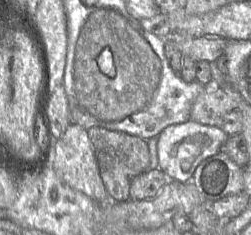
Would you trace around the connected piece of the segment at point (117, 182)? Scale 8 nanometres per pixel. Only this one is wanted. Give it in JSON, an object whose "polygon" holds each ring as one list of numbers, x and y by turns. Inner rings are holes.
{"polygon":[[102,127,87,129,98,163,100,176,110,197,110,201,127,201,130,198,131,180,148,170,150,152,147,140,125,132,108,130]]}

